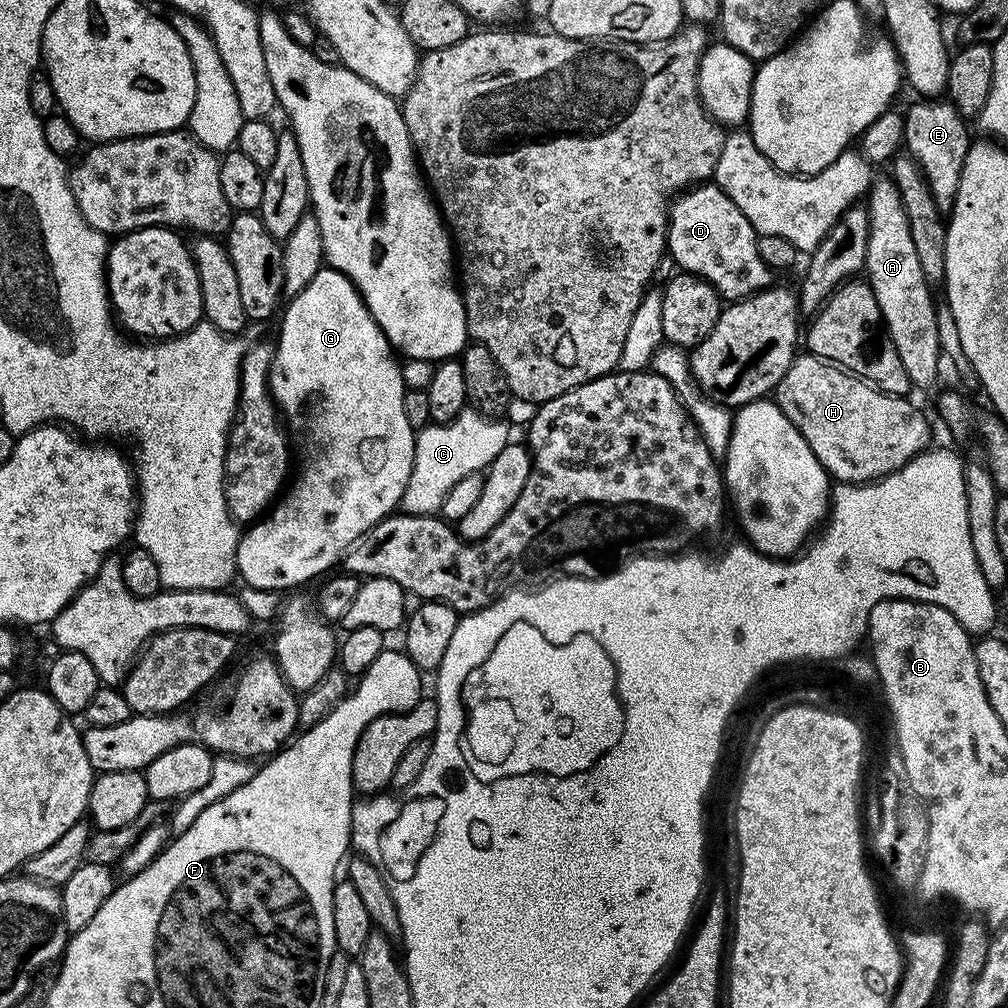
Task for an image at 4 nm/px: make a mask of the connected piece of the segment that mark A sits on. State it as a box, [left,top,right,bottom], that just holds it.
[866,178,942,389]

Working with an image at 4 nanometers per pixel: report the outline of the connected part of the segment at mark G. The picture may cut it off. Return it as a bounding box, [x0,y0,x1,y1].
[236,266,416,592]

